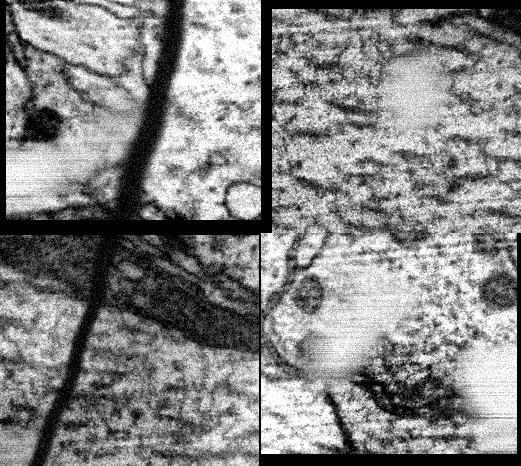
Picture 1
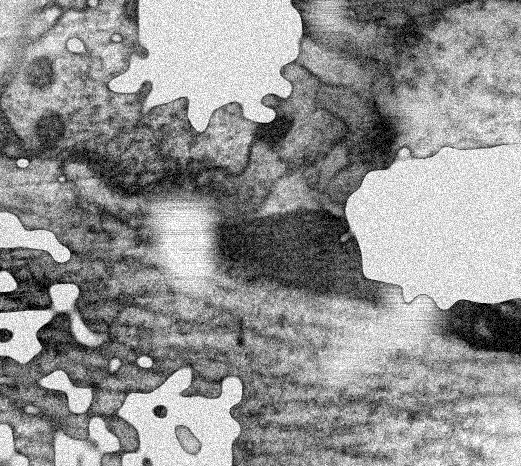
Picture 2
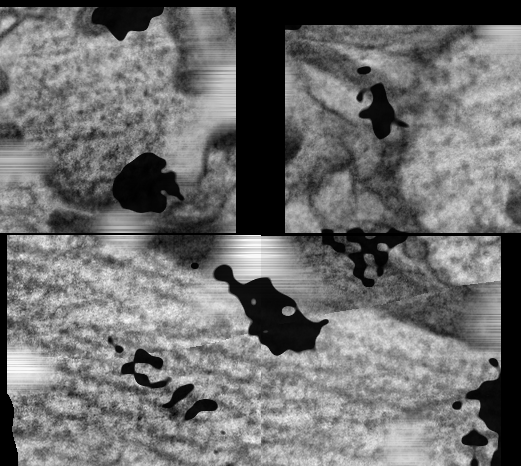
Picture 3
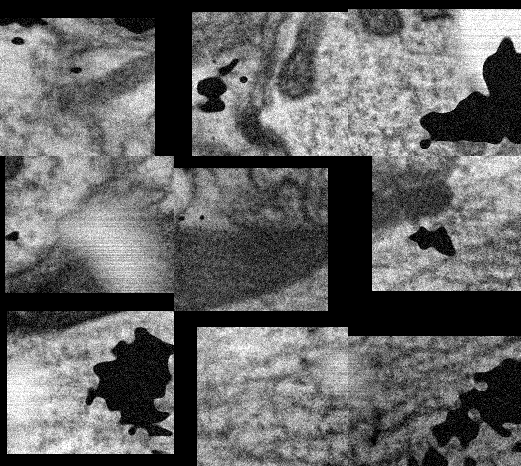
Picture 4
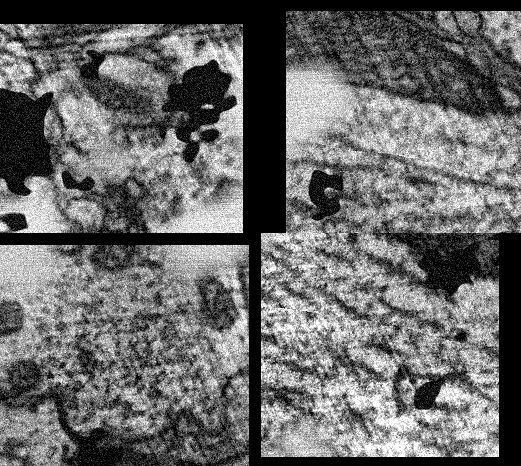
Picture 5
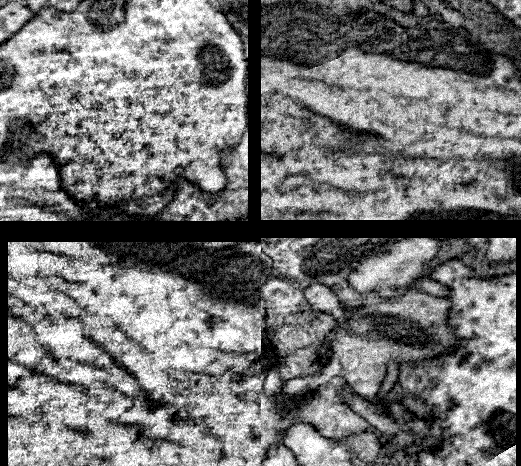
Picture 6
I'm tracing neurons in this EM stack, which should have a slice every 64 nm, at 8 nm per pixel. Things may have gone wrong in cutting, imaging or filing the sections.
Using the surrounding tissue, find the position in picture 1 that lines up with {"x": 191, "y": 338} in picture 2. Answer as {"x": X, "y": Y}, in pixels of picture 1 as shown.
{"x": 481, "y": 118}

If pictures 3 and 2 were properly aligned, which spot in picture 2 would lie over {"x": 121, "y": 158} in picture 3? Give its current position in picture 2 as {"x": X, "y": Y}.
{"x": 166, "y": 150}

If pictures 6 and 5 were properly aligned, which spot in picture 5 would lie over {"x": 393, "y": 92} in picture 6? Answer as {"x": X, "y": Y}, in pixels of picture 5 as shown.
{"x": 387, "y": 125}

